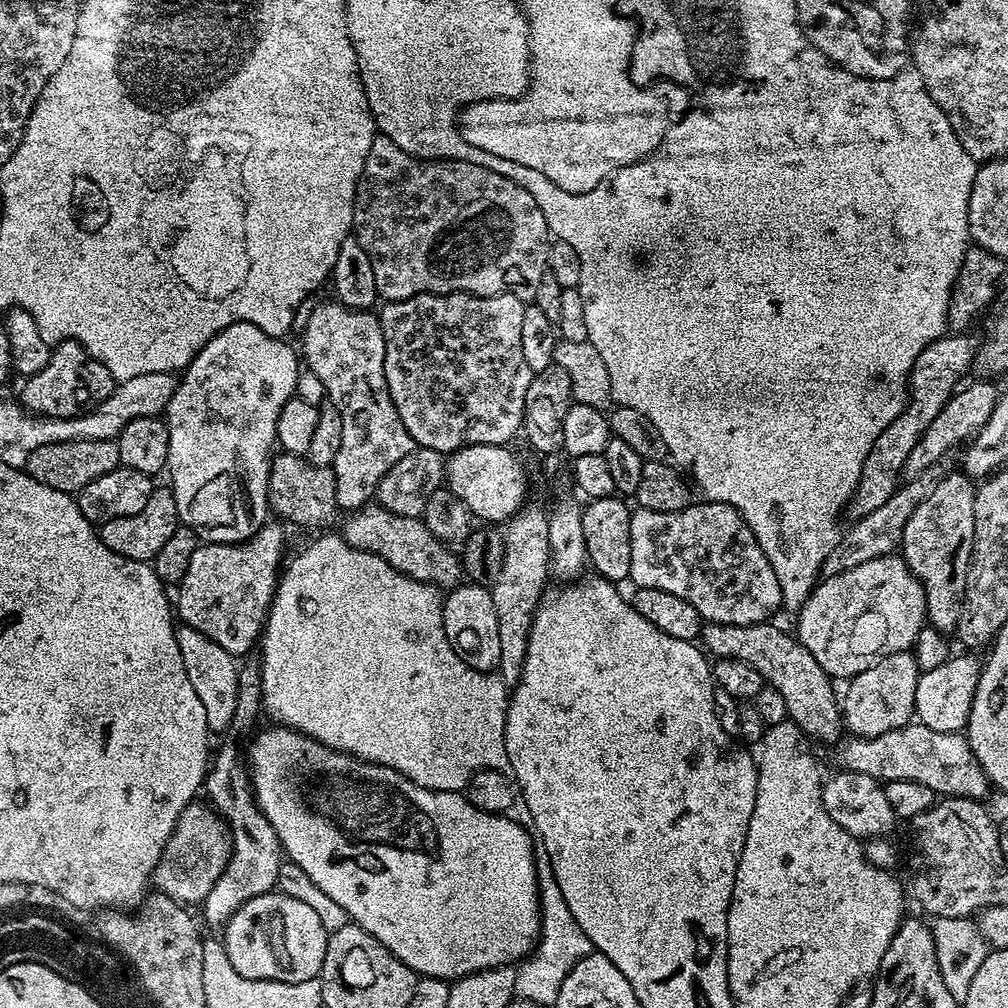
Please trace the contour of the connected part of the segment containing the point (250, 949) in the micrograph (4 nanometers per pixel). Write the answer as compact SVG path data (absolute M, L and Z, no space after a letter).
M279 890L255 896L238 906L223 925L222 932L226 958L230 958L230 966L234 966L242 978L303 985L319 977L330 935L313 908Z

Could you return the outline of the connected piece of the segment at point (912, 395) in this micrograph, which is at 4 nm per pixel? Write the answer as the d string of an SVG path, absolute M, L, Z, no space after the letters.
M945 334L933 344L926 345L922 354L918 354L912 371L908 374L908 399L902 414L898 414L898 418L894 418L894 422L890 422L890 426L886 426L886 430L882 430L882 434L874 438L874 446L870 446L870 454L866 454L862 474L852 491L852 497L848 499L846 516L849 516L849 521L861 520L866 514L878 510L878 506L886 506L888 499L900 487L910 450L914 450L926 426L934 422L938 410L942 410L944 403L954 395L954 389L961 383L960 375L967 368L973 367L978 344L970 337L968 334Z

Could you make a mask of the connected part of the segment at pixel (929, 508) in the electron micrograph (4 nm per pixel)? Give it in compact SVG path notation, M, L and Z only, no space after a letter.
M952 470L918 502L906 530L902 530L899 551L908 569L918 578L926 594L927 623L945 634L955 633L962 614L968 567L974 542L974 498L977 485L963 471Z

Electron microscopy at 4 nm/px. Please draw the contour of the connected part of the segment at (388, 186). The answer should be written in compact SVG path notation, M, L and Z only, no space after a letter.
M379 134L370 146L370 154L366 154L360 180L356 183L352 232L370 258L377 297L384 302L414 298L423 292L469 292L475 296L514 294L520 300L532 302L538 294L538 286L542 286L542 274L548 271L550 233L546 226L546 218L542 218L542 210L538 202L534 202L534 194L530 194L530 190L498 174L493 167L478 166L465 160L419 160L417 156L406 154L406 150L398 150L398 146L390 142L390 138Z

